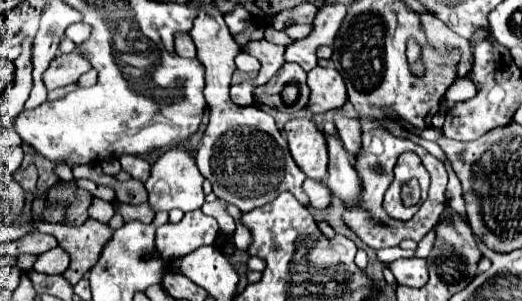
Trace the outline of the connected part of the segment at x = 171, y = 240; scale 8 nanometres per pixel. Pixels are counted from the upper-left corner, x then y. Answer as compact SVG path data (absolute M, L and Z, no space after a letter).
M201 210L185 212L183 220L177 224L163 224L157 228L157 250L161 258L173 260L197 250L199 246L213 244L217 234L217 220L205 216Z

